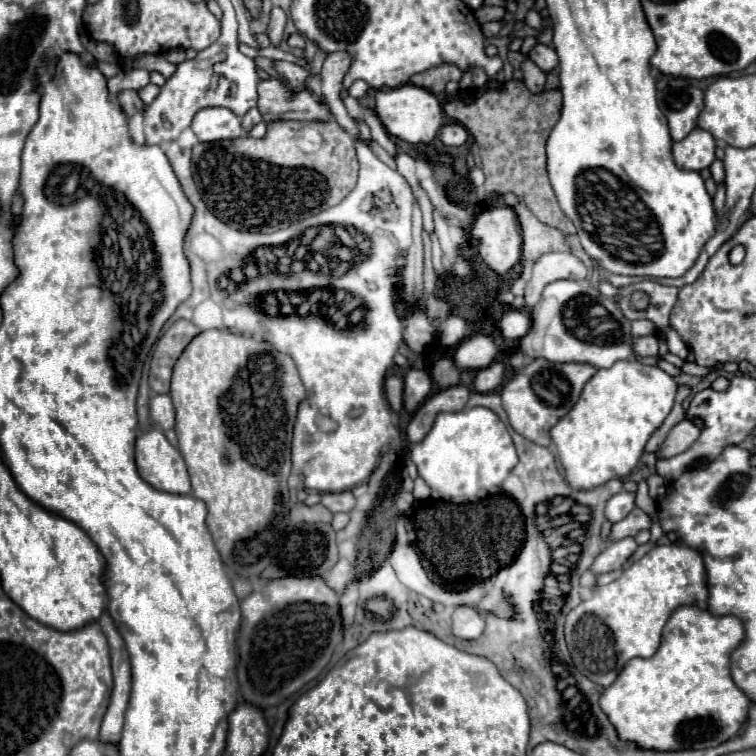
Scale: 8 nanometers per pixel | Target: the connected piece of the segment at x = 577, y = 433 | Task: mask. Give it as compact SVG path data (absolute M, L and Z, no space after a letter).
M616 361L608 369L598 369L598 373L584 385L584 391L576 405L570 409L570 413L550 429L552 443L556 445L556 453L564 467L568 487L572 491L590 491L610 479L626 477L640 461L650 435L668 417L674 405L676 391L676 381L658 365L644 365L640 361Z

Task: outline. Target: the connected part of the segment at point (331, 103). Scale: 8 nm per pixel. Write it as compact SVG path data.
M330 53L326 57L322 73L320 73L320 91L322 91L322 97L326 99L332 115L340 123L340 126L348 131L354 139L362 139L356 123L346 113L346 107L340 99L342 79L344 79L348 67L350 67L348 53Z

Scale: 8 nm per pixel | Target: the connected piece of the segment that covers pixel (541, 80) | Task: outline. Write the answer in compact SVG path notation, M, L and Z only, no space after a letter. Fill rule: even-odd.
M526 59L522 63L522 73L524 73L524 85L532 91L532 93L540 93L544 89L544 83L546 83L546 73L538 69L536 63L532 63L530 59Z

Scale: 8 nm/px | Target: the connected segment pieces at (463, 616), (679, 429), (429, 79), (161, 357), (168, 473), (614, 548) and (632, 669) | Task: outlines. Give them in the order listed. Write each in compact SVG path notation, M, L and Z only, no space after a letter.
M458 607L452 613L452 633L458 639L476 639L484 631L484 619L468 609L468 607Z
M680 421L678 425L674 425L670 429L666 441L658 447L656 457L658 459L674 457L674 455L686 451L698 437L700 437L700 429L692 421Z
M440 65L436 69L430 69L426 73L418 73L416 77L412 77L412 85L416 87L422 87L422 89L428 89L432 91L434 95L442 93L444 91L444 85L448 81L460 81L462 79L462 71L456 69L454 65Z
M176 321L170 325L170 329L158 339L152 361L150 361L150 389L158 395L170 391L170 377L172 377L172 367L186 349L186 345L200 335L202 329L198 329L190 321Z
M152 427L136 439L136 467L140 477L158 491L190 493L190 477L184 459L158 427Z
M626 537L624 541L616 541L612 545L608 545L590 565L590 571L594 575L602 575L602 573L610 573L610 571L618 571L622 569L622 565L628 561L628 557L636 551L638 543L634 541L634 537Z
M696 605L678 607L662 631L658 651L648 659L632 659L618 673L616 681L604 689L600 707L612 721L622 741L636 741L644 749L706 749L734 737L750 707L750 699L730 677L730 653L744 639L742 621L734 615L714 617Z

